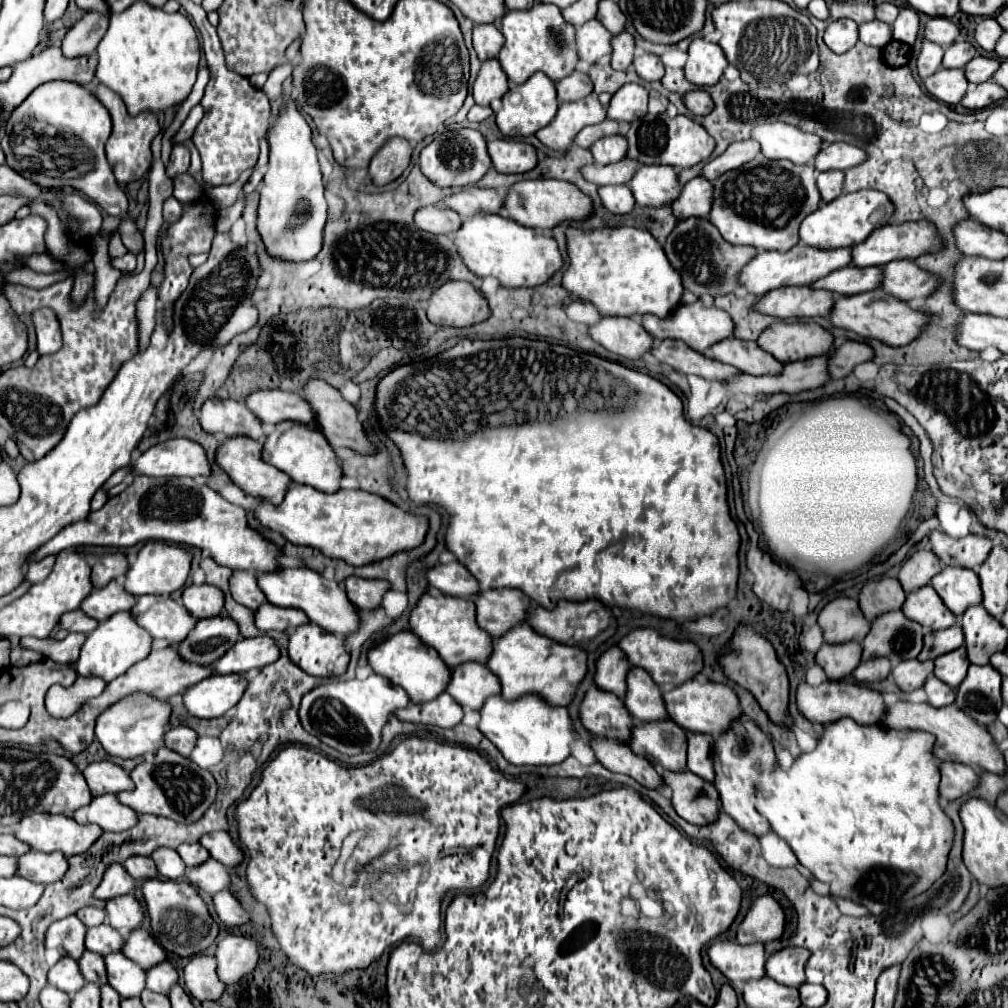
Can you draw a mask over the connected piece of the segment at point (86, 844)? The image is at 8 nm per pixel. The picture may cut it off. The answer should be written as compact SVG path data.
M54 814L24 816L14 826L14 836L40 852L62 852L66 856L86 852L98 840L102 828L96 824L76 824L72 818Z

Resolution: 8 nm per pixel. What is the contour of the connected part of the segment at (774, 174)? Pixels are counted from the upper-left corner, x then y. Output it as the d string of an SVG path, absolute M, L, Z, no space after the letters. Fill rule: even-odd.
M758 154L738 170L730 170L714 180L714 202L708 220L730 244L786 252L798 244L800 222L816 210L820 202L812 166L798 166L790 160L768 160Z

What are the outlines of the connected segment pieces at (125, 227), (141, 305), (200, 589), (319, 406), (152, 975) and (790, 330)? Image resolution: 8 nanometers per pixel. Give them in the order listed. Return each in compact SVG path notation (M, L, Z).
M122 216L124 218L124 222L120 224L120 236L124 238L124 246L128 248L128 250L132 250L134 254L138 254L140 250L142 250L142 234L134 228L134 224L132 224L132 220L126 220L126 216Z
M150 286L148 292L138 300L138 316L140 316L140 350L144 350L148 346L148 336L152 334L154 328L154 316L156 316L156 308L158 308L158 298L154 288Z
M210 584L188 586L182 592L182 604L198 620L200 618L212 618L212 616L218 616L222 612L224 594L222 594L222 590L218 590Z
M308 380L304 384L304 390L300 392L300 396L312 406L314 420L316 420L318 428L322 430L322 434L326 436L326 440L330 442L330 446L342 446L342 448L350 448L350 450L356 450L362 454L372 452L372 444L366 440L362 424L358 422L356 408L350 402L346 402L336 388L332 388L324 380Z
M160 962L146 970L146 988L152 992L168 994L168 988L176 984L176 980L178 980L178 974L170 966L170 962Z
M774 322L760 334L756 342L778 362L788 364L796 360L824 356L832 348L832 340L832 334L818 324Z

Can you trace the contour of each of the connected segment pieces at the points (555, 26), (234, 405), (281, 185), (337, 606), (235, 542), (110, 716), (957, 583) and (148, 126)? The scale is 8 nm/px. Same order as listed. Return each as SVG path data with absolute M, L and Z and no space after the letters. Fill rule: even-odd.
M536 2L530 10L508 10L500 20L500 32L506 42L498 54L498 60L512 84L522 84L534 72L544 72L556 82L560 76L568 76L578 62L574 26L562 18L560 8L554 4Z
M206 400L200 410L200 426L210 434L242 434L254 440L264 440L260 422L252 416L252 412L248 412L248 408L244 408L242 402L236 400Z
M290 98L282 102L278 116L274 118L268 134L270 144L270 162L268 172L264 174L264 184L260 190L260 206L258 206L258 232L272 256L280 256L292 262L304 262L312 260L320 248L322 248L322 228L326 222L326 198L324 198L324 182L320 174L320 164L316 156L316 148L312 144L312 130L306 122L306 118L296 108L296 102Z
M278 566L278 570L258 574L256 580L258 580L260 590L266 594L266 598L272 604L304 610L306 616L314 624L320 624L322 628L328 628L334 634L348 636L348 632L354 632L356 626L358 626L356 608L352 608L352 602L344 596L344 590L340 588L340 584L336 580L328 580L328 584L326 584L324 576L320 572L316 572L314 568L308 568L308 566L300 566L300 568Z
M164 478L164 480L136 480L136 484L130 484L124 492L110 498L98 512L90 512L86 520L72 522L64 526L52 540L42 544L32 552L28 560L42 560L48 554L58 554L64 548L76 548L76 546L134 546L138 542L146 540L162 540L162 542L174 542L174 544L186 544L192 548L198 548L202 552L210 552L210 558L216 560L222 566L230 568L242 568L242 570L256 570L260 568L272 568L276 562L278 548L270 542L266 542L258 532L254 532L246 524L246 510L242 506L234 506L220 498L212 488L198 486L192 478Z
M130 696L120 704L112 704L112 708L104 710L96 722L96 738L104 746L110 756L118 758L136 758L146 752L154 752L156 744L162 742L166 724L170 718L168 702L152 700L150 696Z
M944 566L930 584L942 596L950 612L954 612L958 618L966 612L966 608L976 606L982 600L980 580L976 572L962 566Z
M98 84L92 94L106 106L106 110L110 112L112 116L112 136L108 138L106 142L106 154L108 154L108 162L114 170L114 176L120 184L126 184L126 182L134 182L138 178L142 178L150 164L152 164L152 152L150 152L150 142L154 140L154 136L160 132L160 124L158 124L158 118L152 114L152 112L140 112L138 116L130 116L126 112L126 106L122 102L122 98L118 94L114 94L112 90L108 90L106 86Z

